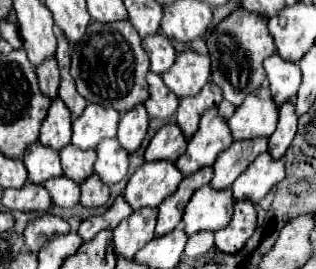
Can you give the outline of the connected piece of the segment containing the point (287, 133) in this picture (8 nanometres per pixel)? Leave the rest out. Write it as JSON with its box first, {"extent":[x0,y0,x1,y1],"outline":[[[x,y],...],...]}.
{"extent":[269,102,297,160],"outline":[[[289,102],[279,108],[279,124],[277,124],[277,130],[273,132],[273,136],[269,138],[269,152],[275,160],[285,154],[295,132],[297,132],[297,114],[295,114],[293,104]]]}

